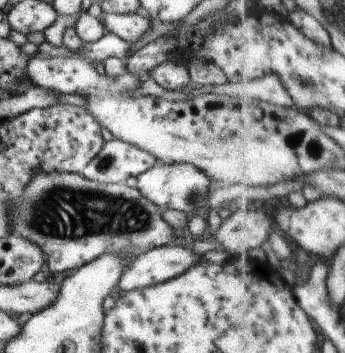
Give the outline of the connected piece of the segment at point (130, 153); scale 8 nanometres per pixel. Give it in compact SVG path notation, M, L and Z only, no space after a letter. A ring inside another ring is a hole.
M113 138L103 143L101 151L95 154L80 174L102 184L119 184L127 177L137 177L155 163L157 160L148 151L141 151Z

